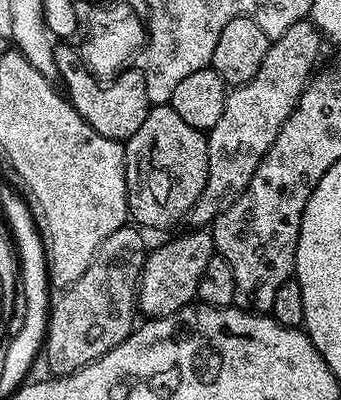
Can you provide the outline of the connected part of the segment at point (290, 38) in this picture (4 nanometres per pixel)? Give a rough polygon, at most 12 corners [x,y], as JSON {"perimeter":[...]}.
{"perimeter":[[298,20],[228,91],[206,133],[210,225],[249,186],[316,71],[321,35]]}

